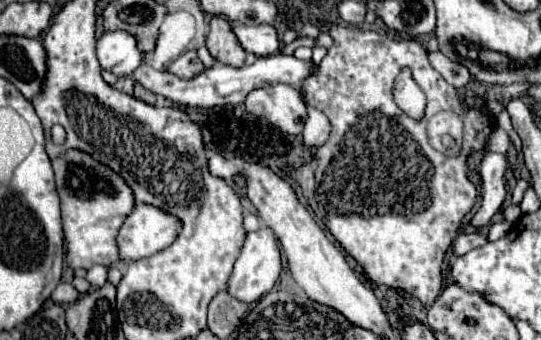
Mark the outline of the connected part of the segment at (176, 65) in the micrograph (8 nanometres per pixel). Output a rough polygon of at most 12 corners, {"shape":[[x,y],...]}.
{"shape":[[186,51],[168,67],[182,77],[200,75],[204,63],[196,51]]}

